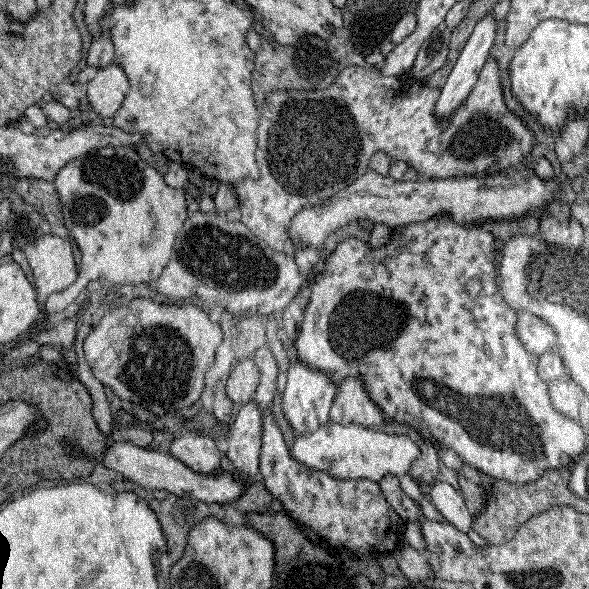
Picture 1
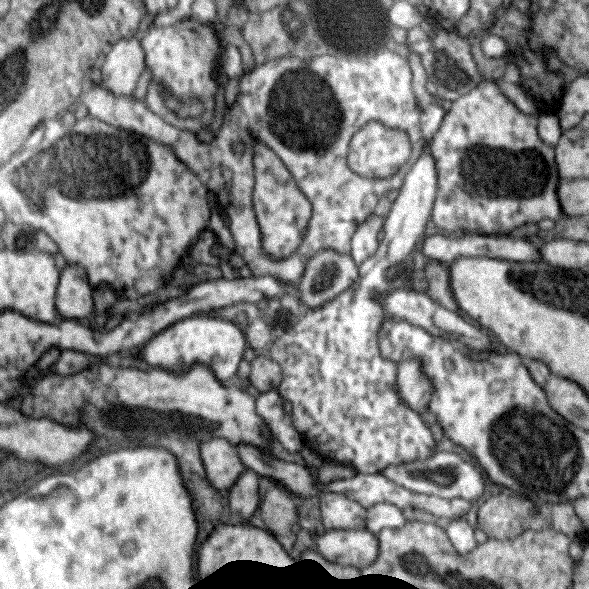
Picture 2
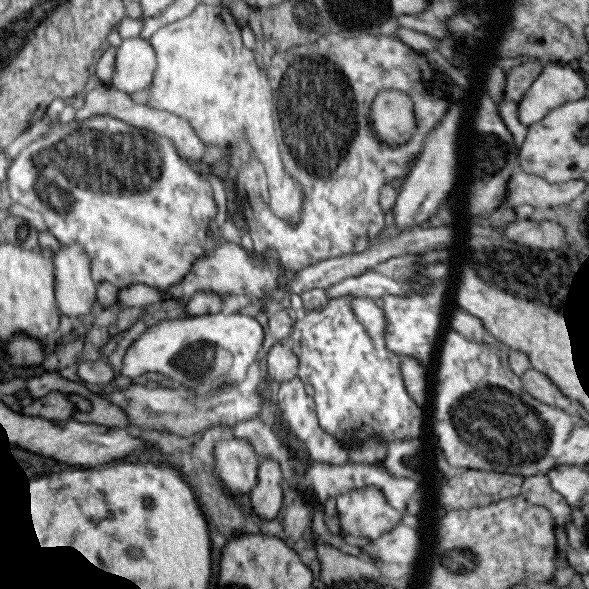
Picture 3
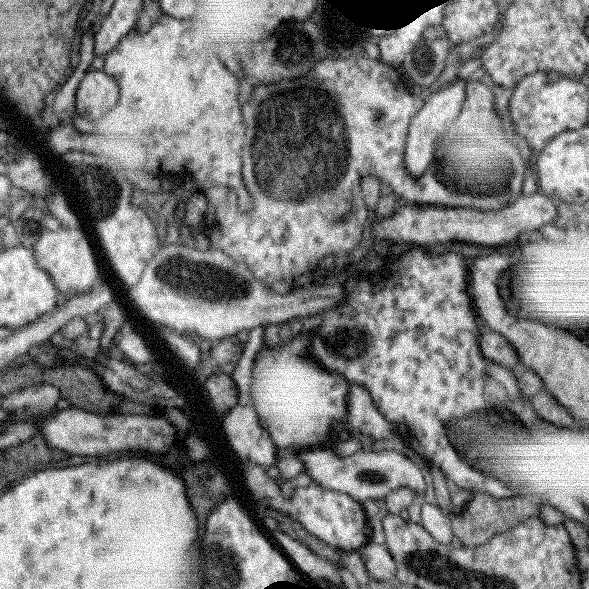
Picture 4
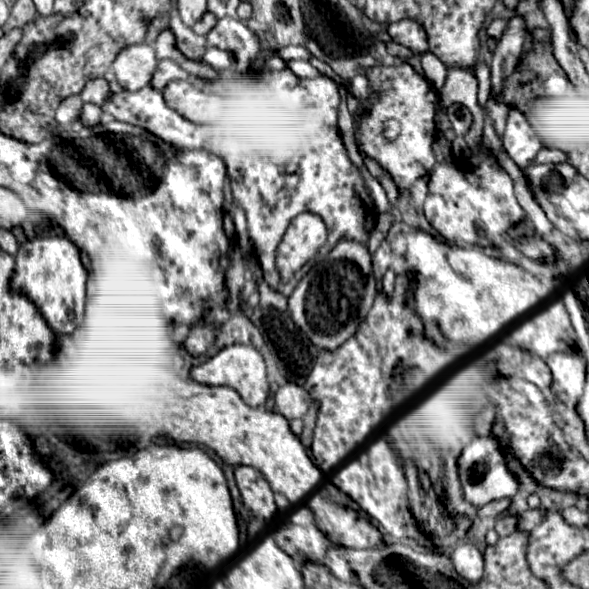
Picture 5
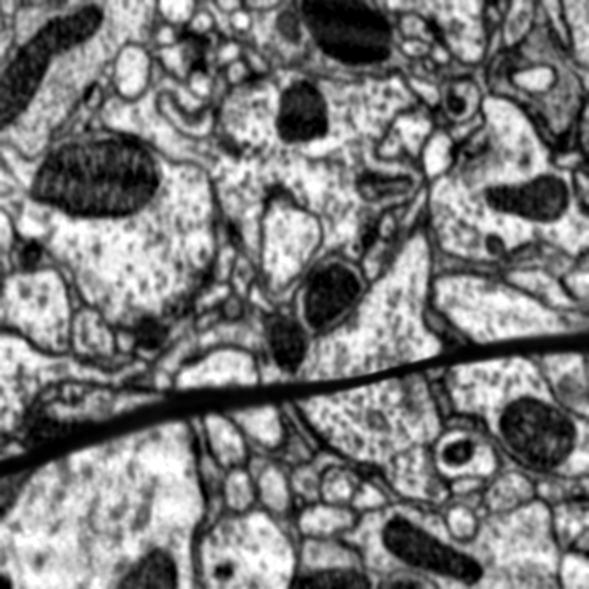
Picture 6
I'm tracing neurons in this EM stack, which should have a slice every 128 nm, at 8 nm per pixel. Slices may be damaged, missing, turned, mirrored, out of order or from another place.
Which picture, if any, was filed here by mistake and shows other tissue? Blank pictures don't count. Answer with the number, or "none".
none

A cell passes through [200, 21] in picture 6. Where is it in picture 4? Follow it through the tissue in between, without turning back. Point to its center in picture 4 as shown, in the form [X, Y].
[177, 2]

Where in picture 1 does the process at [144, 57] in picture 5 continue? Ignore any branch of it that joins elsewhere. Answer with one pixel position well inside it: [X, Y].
[108, 89]

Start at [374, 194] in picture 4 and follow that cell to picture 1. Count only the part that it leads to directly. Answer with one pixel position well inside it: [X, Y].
[380, 164]

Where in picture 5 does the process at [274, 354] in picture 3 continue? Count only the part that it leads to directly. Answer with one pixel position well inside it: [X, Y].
[293, 401]

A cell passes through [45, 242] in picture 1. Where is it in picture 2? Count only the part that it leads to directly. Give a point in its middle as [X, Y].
[75, 296]

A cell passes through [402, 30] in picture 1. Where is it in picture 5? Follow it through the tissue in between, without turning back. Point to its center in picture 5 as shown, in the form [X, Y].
[410, 33]

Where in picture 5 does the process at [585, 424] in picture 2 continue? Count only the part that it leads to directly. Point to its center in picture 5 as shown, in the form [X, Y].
[568, 370]

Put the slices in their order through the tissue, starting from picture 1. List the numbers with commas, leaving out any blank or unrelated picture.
1, 4, 3, 2, 6, 5

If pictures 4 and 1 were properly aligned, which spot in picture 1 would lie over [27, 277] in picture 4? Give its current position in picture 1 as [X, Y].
[24, 287]

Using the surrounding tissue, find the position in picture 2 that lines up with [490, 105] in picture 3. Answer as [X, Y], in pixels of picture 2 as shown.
[519, 120]

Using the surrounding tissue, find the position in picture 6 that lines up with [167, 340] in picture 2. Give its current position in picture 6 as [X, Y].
[176, 376]

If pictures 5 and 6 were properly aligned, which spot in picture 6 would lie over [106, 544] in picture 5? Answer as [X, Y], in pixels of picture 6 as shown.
[85, 522]

